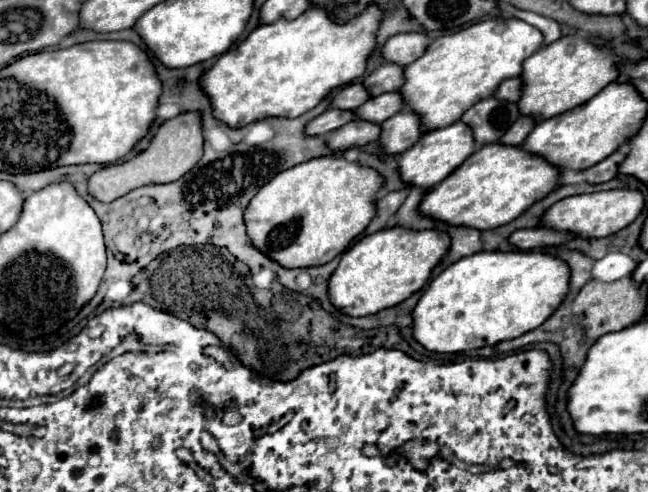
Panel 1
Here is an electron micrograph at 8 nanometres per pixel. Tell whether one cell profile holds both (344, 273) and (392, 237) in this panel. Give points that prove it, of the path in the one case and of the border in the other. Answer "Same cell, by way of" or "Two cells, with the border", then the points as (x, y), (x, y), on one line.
Same cell, by way of (366, 264), (382, 256)

